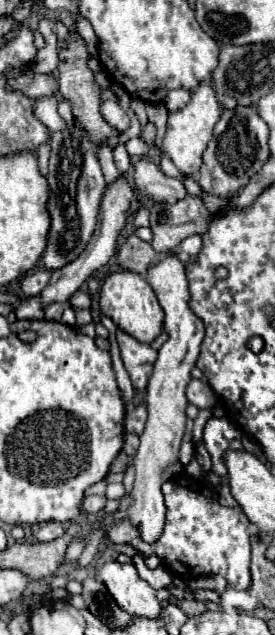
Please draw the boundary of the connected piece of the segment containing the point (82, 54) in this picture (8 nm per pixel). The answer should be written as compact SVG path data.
M70 32L70 42L68 42L68 48L64 52L58 54L60 56L60 94L72 102L72 110L74 110L74 118L84 124L84 130L92 132L92 136L96 136L96 140L106 140L108 136L114 136L116 130L110 128L106 124L106 120L100 116L100 92L98 92L98 86L94 84L94 78L92 78L92 72L86 64L88 60L88 50L86 50L86 44L84 40L76 34L76 32Z

